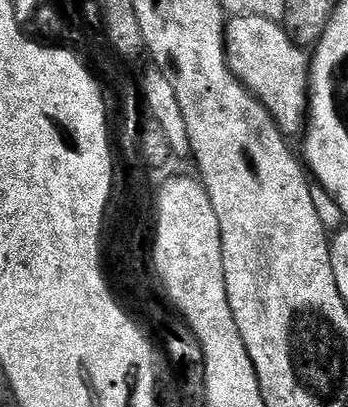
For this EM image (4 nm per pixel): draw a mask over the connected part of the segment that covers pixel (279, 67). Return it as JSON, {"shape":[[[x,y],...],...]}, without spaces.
{"shape":[[[234,17],[224,30],[224,49],[235,77],[266,107],[285,138],[299,138],[308,119],[310,57],[288,37],[283,24],[261,17]]]}

